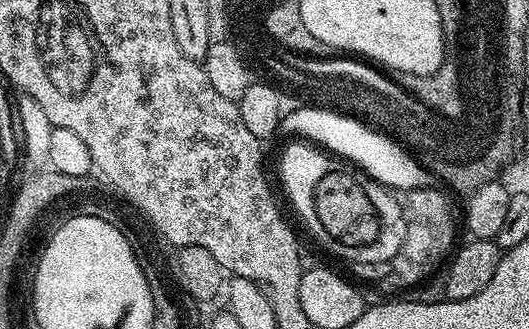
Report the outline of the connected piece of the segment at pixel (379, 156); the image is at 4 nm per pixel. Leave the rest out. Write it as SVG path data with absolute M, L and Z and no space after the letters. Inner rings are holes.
M303 110L287 118L287 130L304 141L321 147L333 155L362 168L374 180L380 181L386 187L393 190L409 191L413 188L423 188L423 182L429 180L425 172L421 172L413 162L399 154L399 151L379 136L375 136L375 128L365 122L358 125L351 120L337 118L327 112L315 112L315 110Z

